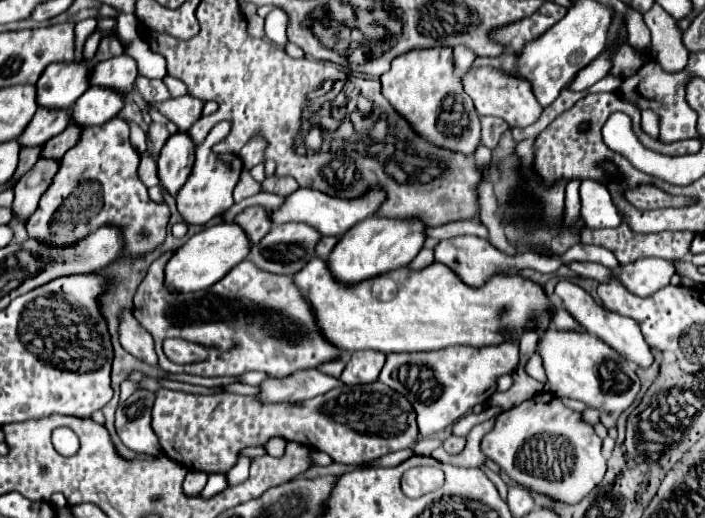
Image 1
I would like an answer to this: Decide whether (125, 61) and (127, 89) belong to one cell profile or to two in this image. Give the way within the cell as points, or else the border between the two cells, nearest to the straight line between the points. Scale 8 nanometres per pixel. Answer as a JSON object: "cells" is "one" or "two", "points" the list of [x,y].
{"cells":"one","points":[[126,88]]}

